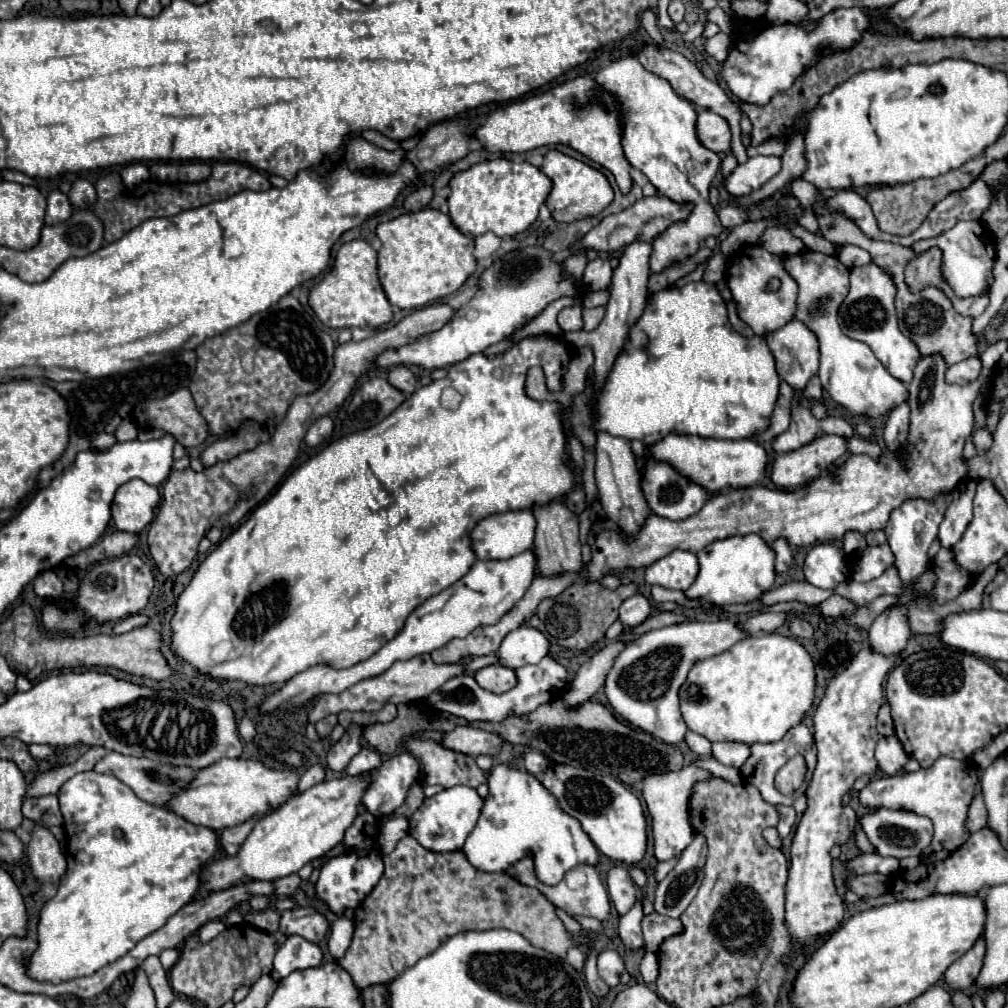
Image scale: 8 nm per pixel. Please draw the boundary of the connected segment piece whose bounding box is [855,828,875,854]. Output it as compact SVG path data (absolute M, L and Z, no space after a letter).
M861 828L855 830L855 842L857 842L857 846L859 846L861 852L867 852L867 854L873 854L875 852L873 844L869 844L869 838L867 838L867 834Z

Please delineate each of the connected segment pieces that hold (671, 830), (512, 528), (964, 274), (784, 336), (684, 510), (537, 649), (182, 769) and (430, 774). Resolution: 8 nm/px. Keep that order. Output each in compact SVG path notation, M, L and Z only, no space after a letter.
M685 766L681 772L665 772L665 774L649 774L643 780L643 800L647 804L647 810L651 814L651 832L653 832L653 846L655 846L655 858L657 860L669 860L675 854L683 852L691 840L695 838L695 832L689 824L689 812L687 812L687 798L689 790L697 780L705 780L711 774L707 770L701 770L697 766Z
M513 510L481 520L471 532L473 550L479 560L505 560L533 546L533 512Z
M969 220L969 222L957 222L951 230L929 238L929 240L919 240L917 244L913 244L915 252L925 252L929 248L941 248L943 250L943 276L949 280L949 284L953 286L953 290L959 296L977 296L981 292L985 292L991 282L991 270L993 270L993 262L995 262L995 236L989 234L979 220Z
M791 320L765 338L775 356L781 380L789 382L793 388L805 388L809 378L819 370L817 336L799 320Z
M647 460L647 470L641 480L641 488L649 502L649 508L669 520L685 520L701 510L709 494L695 482L679 476L669 464Z
M521 626L505 636L497 652L503 666L519 668L525 664L537 664L549 652L549 640L537 632L537 628Z
M107 752L103 760L99 760L93 768L99 774L111 774L119 778L123 784L127 784L137 798L149 802L149 804L167 804L167 800L177 794L181 788L185 788L193 780L193 770L187 766L171 766L171 764L155 764L147 758L133 758L119 752Z
M415 734L407 736L405 744L407 750L421 760L425 784L441 784L443 788L465 784L477 788L487 782L485 772L477 766L473 756L453 752L435 740L419 740Z

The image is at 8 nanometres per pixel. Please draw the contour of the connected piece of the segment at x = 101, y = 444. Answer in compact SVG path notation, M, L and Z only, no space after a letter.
M101 432L101 434L91 442L91 446L93 446L95 450L101 450L101 452L109 450L113 444L117 444L117 440L115 440L115 436L111 436L111 434L107 434L107 432Z

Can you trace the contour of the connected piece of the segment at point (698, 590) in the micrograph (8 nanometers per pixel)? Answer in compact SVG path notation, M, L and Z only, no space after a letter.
M759 534L727 536L723 540L715 540L697 552L697 558L699 576L685 592L689 598L699 598L711 604L753 602L775 584L777 572L773 568L773 548Z

